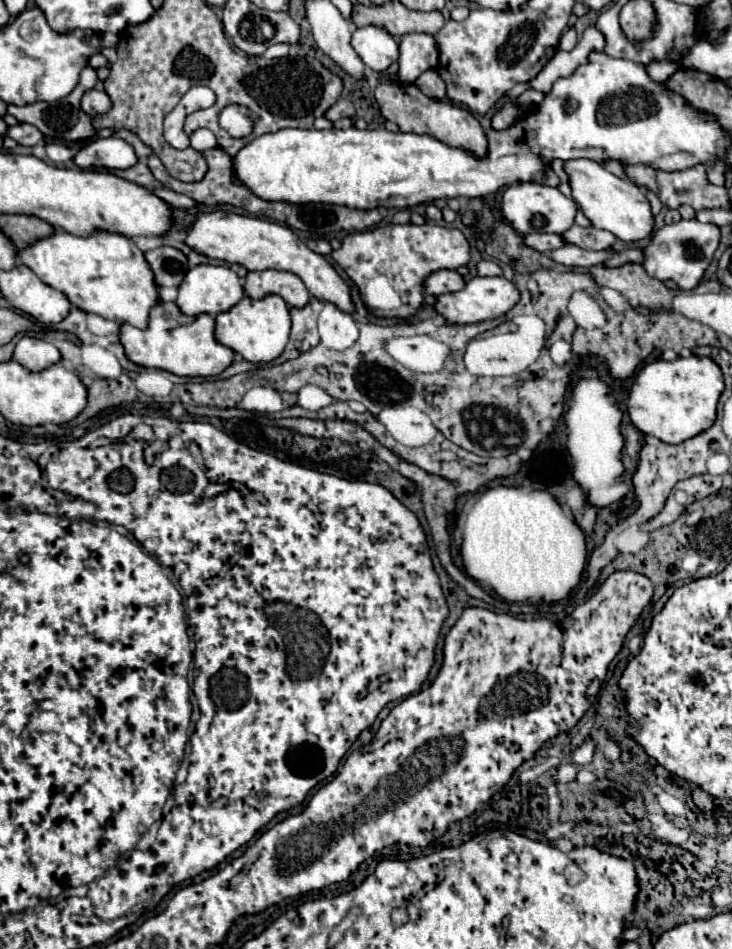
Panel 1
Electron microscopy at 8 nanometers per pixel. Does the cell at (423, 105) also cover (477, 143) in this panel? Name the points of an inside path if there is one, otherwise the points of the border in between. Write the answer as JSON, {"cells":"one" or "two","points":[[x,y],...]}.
{"cells":"one","points":[[448,126]]}

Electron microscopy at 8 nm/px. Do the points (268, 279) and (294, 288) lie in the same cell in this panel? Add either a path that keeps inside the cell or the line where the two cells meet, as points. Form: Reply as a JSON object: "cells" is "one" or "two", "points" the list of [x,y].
{"cells":"one","points":[[294,286]]}

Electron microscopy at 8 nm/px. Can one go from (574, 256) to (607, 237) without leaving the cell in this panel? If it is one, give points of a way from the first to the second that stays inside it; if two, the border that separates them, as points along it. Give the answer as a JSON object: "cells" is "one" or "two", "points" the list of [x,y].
{"cells":"two","points":[[566,243],[573,244],[573,246],[578,246],[579,248],[583,248],[583,250],[612,250]]}

